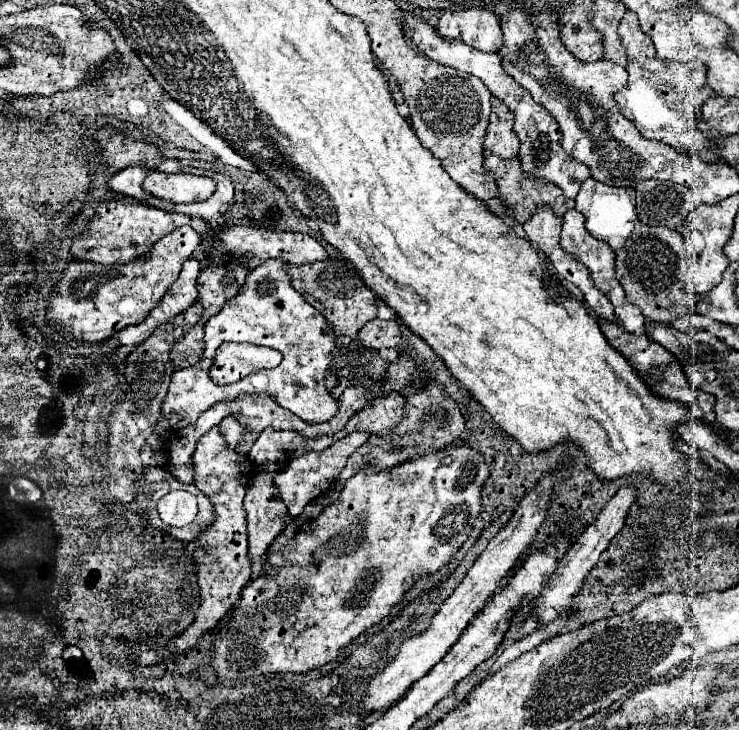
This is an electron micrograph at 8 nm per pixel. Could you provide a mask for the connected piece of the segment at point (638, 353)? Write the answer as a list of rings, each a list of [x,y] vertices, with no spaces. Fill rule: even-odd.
[[[600,320],[600,326],[602,326],[602,332],[606,336],[606,340],[610,342],[612,348],[616,348],[622,356],[628,358],[628,362],[638,370],[638,374],[646,380],[646,384],[654,390],[654,394],[658,396],[664,396],[664,398],[670,398],[670,400],[678,400],[678,402],[684,402],[688,404],[690,408],[698,408],[702,416],[710,416],[712,414],[712,408],[714,408],[714,402],[716,398],[712,394],[706,394],[702,390],[698,390],[698,396],[696,396],[696,390],[690,386],[682,366],[678,364],[678,360],[674,360],[674,356],[662,348],[658,342],[654,340],[648,340],[644,334],[642,336],[636,336],[636,334],[630,334],[626,332],[624,328],[616,326],[616,324],[606,324],[606,320]],[[634,342],[636,344],[630,344]]]

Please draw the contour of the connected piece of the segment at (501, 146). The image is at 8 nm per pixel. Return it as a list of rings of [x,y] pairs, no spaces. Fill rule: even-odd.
[[[492,98],[490,124],[488,124],[486,136],[484,136],[484,150],[492,152],[504,160],[516,158],[520,142],[512,130],[512,124],[514,124],[512,112],[498,98]]]

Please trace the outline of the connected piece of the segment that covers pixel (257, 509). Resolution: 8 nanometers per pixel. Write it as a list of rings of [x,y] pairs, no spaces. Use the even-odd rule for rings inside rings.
[[[264,462],[264,468],[254,474],[254,480],[250,482],[244,498],[246,508],[246,520],[248,520],[248,558],[250,562],[266,562],[268,560],[268,548],[276,540],[276,536],[286,528],[288,522],[288,510],[286,504],[278,496],[278,488],[274,486],[274,478],[284,470],[278,462]]]

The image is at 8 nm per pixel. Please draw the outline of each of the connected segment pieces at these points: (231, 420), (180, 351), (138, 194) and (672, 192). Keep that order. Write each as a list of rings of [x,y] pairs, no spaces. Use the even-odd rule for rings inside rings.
[[[226,416],[220,424],[218,424],[218,428],[220,428],[220,432],[222,432],[222,436],[224,436],[224,442],[226,442],[226,446],[228,448],[236,448],[242,440],[244,440],[244,428],[242,428],[242,424],[234,418],[234,416]]]
[[[194,326],[190,332],[186,332],[184,340],[178,340],[172,344],[170,360],[172,360],[174,368],[186,368],[202,356],[202,340],[194,340],[196,336],[200,336],[198,326]]]
[[[124,168],[110,178],[108,186],[116,194],[122,194],[126,198],[134,198],[138,202],[148,204],[148,196],[146,196],[146,192],[142,192],[142,176],[146,176],[146,172],[142,172],[142,168]]]
[[[642,180],[642,182],[636,184],[636,212],[638,212],[638,216],[644,224],[668,226],[668,228],[680,232],[684,236],[684,242],[686,242],[686,254],[688,254],[688,258],[692,258],[692,256],[698,256],[702,252],[704,238],[702,238],[700,232],[690,230],[686,226],[686,216],[690,214],[688,208],[686,208],[688,192],[690,192],[690,188],[686,188],[682,184],[660,182],[660,180]]]

